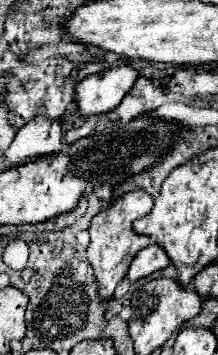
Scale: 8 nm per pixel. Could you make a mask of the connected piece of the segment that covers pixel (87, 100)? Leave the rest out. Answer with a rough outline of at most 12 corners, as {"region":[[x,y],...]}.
{"region":[[128,65],[84,77],[74,87],[82,117],[112,111],[138,71]]}

